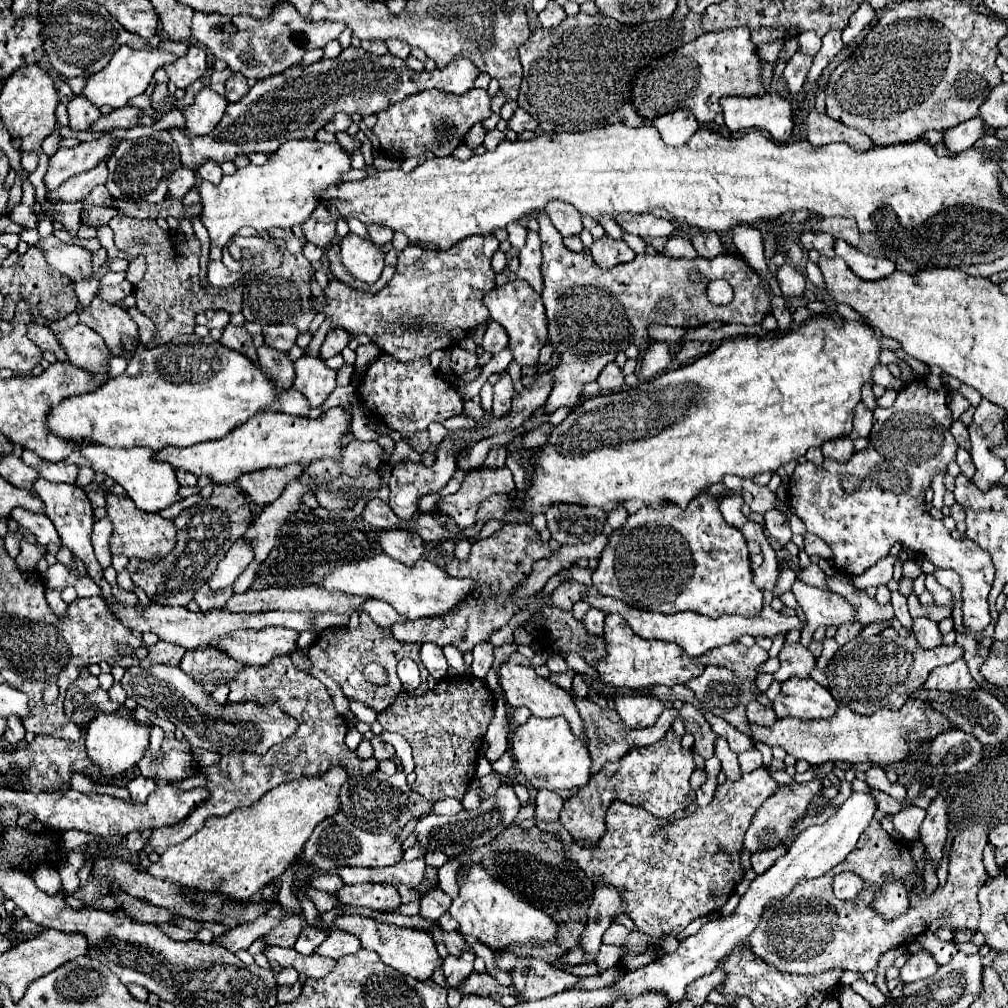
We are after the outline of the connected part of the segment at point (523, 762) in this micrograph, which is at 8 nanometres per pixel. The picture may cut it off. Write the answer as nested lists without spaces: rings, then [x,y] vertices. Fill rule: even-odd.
[[[529,717],[527,723],[519,725],[511,737],[511,749],[517,759],[519,771],[525,779],[539,789],[581,789],[589,783],[591,775],[591,755],[587,749],[587,741],[577,737],[565,717],[549,717],[537,719]]]

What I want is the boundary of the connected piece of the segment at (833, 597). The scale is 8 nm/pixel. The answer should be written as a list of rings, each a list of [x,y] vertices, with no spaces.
[[[795,579],[791,587],[799,607],[807,617],[807,627],[801,633],[801,645],[811,643],[811,635],[821,625],[841,625],[855,621],[855,609],[837,593],[823,591],[811,585],[805,585],[801,579]]]

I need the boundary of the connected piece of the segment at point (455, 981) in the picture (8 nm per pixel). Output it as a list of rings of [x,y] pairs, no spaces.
[[[467,949],[463,951],[459,957],[449,955],[443,961],[443,971],[445,971],[445,979],[451,987],[459,987],[459,983],[473,971],[473,961],[475,961],[475,951]]]

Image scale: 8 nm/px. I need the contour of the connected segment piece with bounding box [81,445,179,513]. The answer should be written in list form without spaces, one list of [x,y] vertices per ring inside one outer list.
[[[103,445],[81,447],[81,455],[89,459],[91,467],[95,471],[105,473],[115,483],[119,483],[127,491],[127,495],[135,501],[137,509],[145,513],[159,513],[161,509],[179,501],[179,495],[177,495],[179,483],[175,479],[175,469],[167,463],[155,461],[153,453],[155,453],[153,449],[143,449],[143,447],[133,447],[133,449],[113,449]]]

